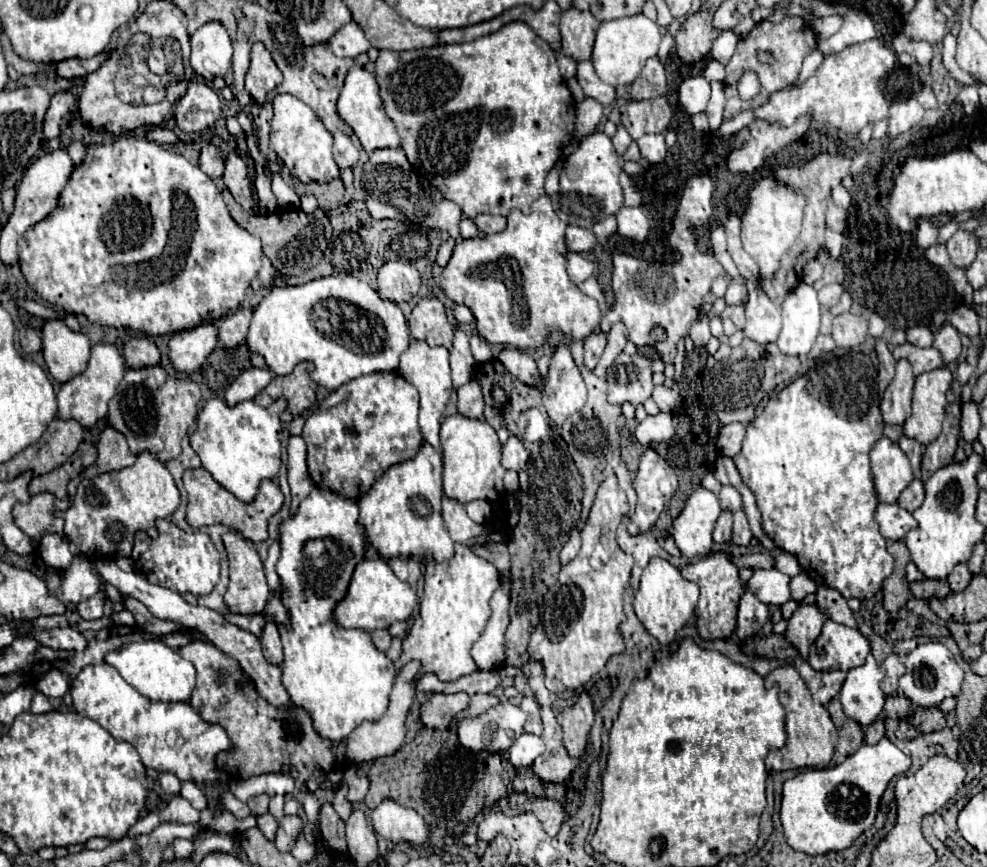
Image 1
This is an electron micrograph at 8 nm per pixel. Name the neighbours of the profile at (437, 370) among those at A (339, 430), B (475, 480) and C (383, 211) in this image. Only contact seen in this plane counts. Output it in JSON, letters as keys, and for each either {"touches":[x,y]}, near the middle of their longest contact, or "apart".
{"A":{"touches":[418,403]},"B":{"touches":[439,434]},"C":"apart"}

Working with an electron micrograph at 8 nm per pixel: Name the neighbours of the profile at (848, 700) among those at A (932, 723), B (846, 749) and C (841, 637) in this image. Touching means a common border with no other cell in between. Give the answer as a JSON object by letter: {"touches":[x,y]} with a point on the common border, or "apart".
{"A":"apart","B":{"touches":[849,715]},"C":{"touches":[859,665]}}

